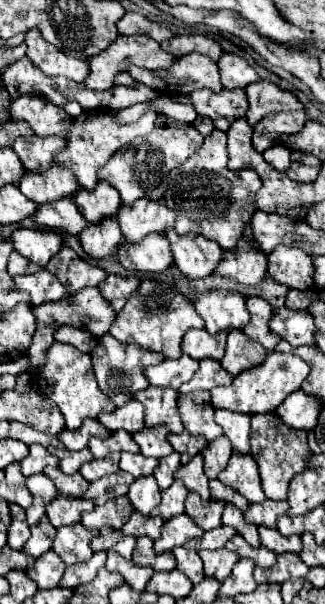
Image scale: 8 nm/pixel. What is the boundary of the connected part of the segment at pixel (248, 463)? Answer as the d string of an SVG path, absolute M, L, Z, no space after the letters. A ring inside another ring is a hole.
M233 452L227 468L219 474L219 480L225 486L231 486L239 494L243 494L249 502L263 502L265 494L259 480L259 470L251 454Z

